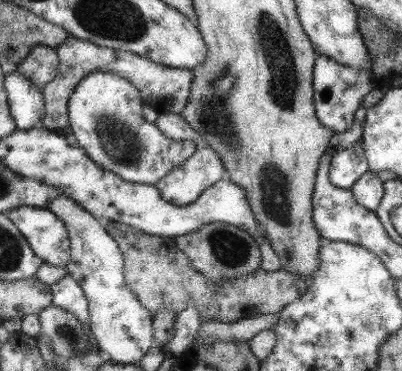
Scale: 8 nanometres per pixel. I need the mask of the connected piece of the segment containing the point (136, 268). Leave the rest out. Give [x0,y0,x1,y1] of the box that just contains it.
[102,221,309,323]

